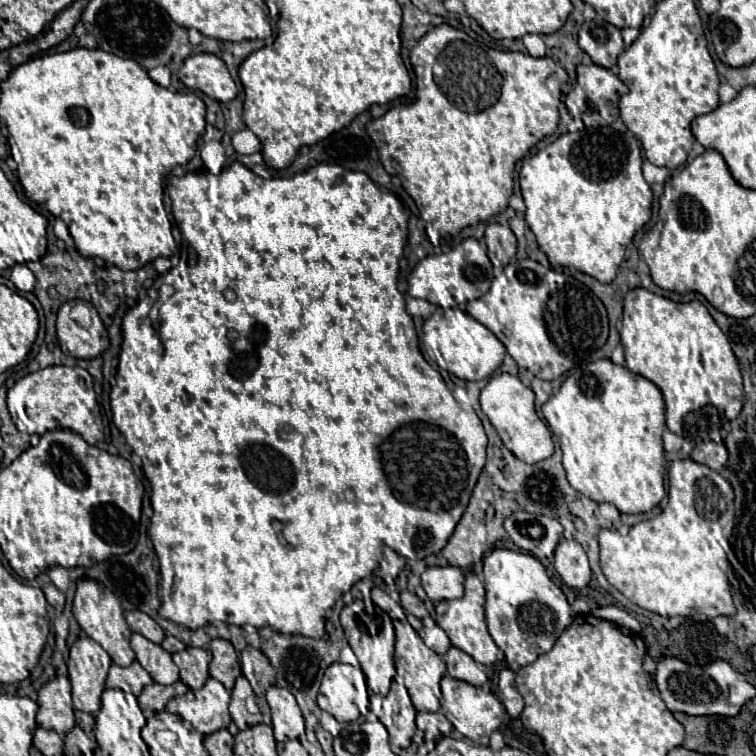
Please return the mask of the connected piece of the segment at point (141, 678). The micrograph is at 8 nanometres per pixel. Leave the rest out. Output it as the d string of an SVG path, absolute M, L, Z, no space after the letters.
M132 662L126 668L112 664L108 670L106 688L120 688L124 692L132 692L134 696L138 696L142 692L142 688L148 686L150 682L152 682L150 674L138 662Z

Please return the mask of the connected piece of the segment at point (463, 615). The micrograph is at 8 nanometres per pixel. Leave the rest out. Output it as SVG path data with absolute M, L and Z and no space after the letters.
M474 572L464 574L464 596L458 600L442 600L436 602L436 624L448 634L452 646L464 650L480 664L494 664L498 646L488 634L484 620L484 584Z

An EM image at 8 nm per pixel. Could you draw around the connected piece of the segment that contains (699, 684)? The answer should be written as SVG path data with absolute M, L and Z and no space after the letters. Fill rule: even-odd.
M664 656L656 668L656 686L660 690L664 704L672 712L684 712L684 714L692 714L692 716L718 714L718 716L732 717L732 706L728 702L728 698L730 698L728 684L730 684L730 680L736 680L736 678L746 680L742 674L724 660L716 660L716 662L708 664L706 668L700 668L700 666L686 664L684 660ZM666 666L668 666L668 686L666 686Z

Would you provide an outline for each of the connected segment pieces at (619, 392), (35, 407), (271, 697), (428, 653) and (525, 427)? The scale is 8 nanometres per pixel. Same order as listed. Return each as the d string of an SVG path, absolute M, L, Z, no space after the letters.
M596 360L570 370L558 394L544 406L542 414L558 438L562 450L562 465L572 488L594 502L610 502L620 512L640 514L648 512L664 498L665 452L662 435L665 422L665 403L660 388L640 374L618 366L612 360Z
M48 366L24 376L8 390L7 408L16 428L26 434L44 434L48 430L68 428L80 434L88 444L104 440L102 414L96 402L92 376L80 366Z
M272 686L266 692L266 700L272 710L272 728L276 742L300 738L304 734L304 718L300 706L296 704L296 698L288 690Z
M394 620L396 632L395 665L406 665L404 684L412 698L412 704L418 712L438 712L440 710L440 678L446 672L446 662L434 650L430 650L418 632L408 624L408 620Z
M496 374L490 378L490 382L480 392L480 406L482 412L488 416L492 426L496 428L498 436L502 438L504 446L522 462L536 464L540 460L546 460L554 452L552 436L548 426L538 418L534 410L534 392L520 382L518 376L512 374Z

